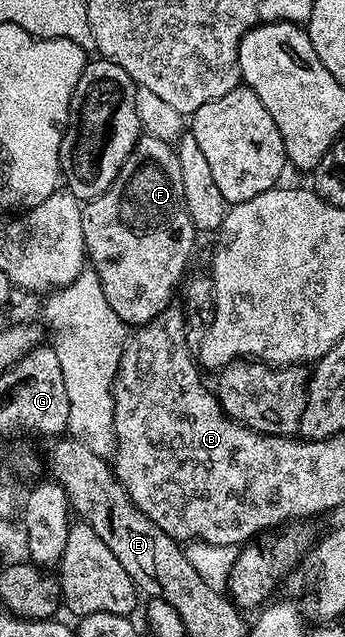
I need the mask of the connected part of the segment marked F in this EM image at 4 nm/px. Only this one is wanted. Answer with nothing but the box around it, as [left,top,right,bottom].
[81,136,199,328]

